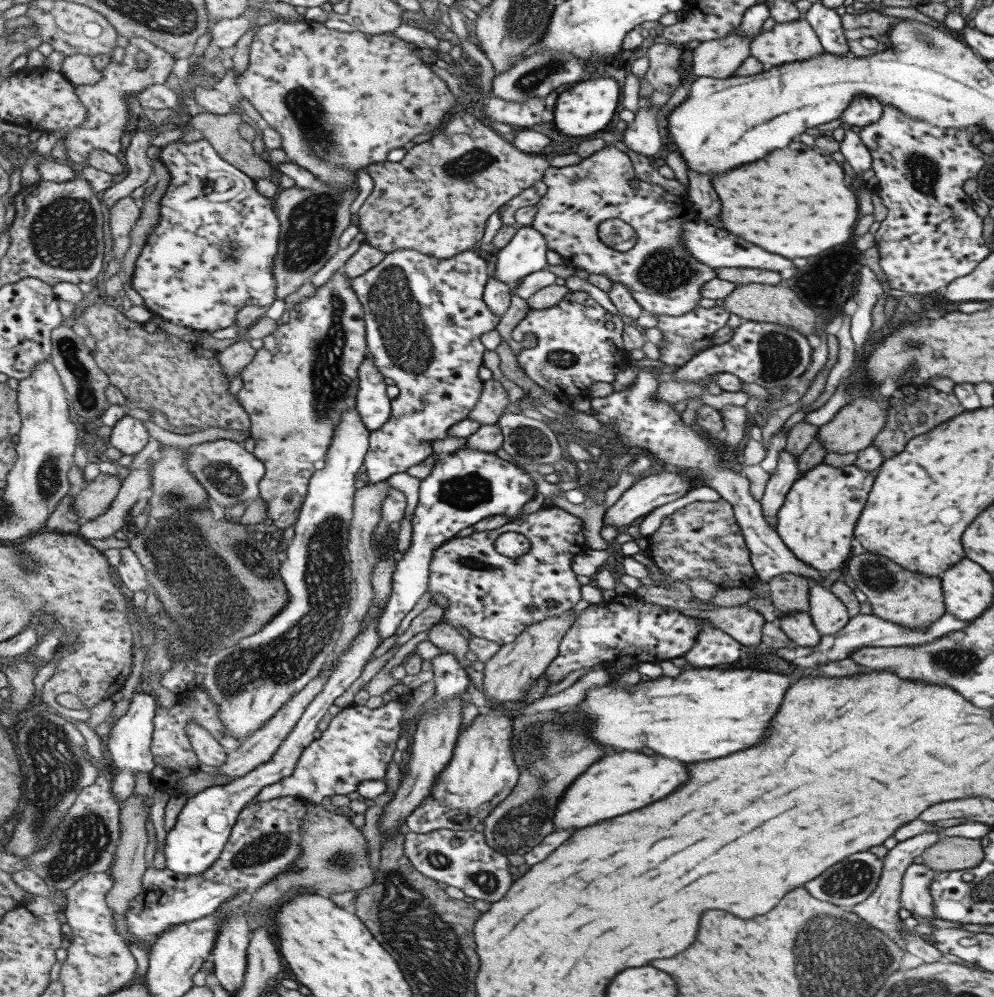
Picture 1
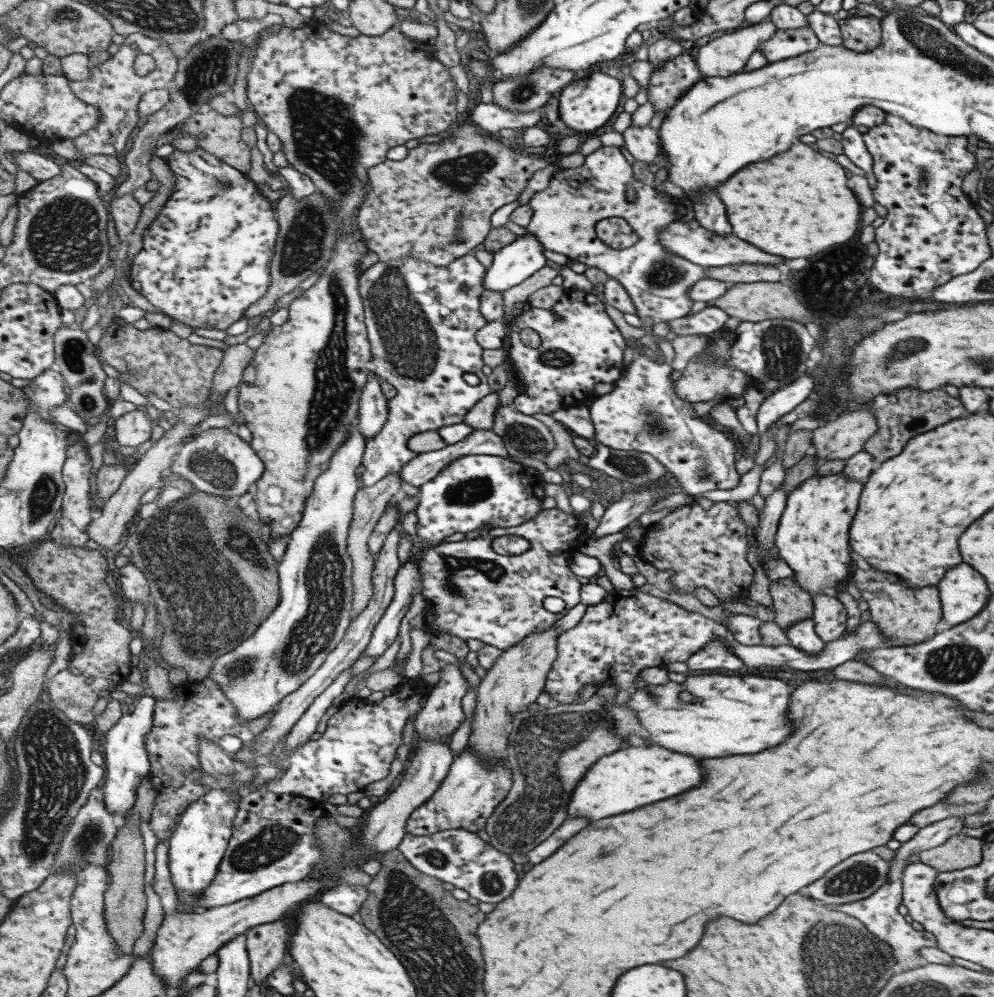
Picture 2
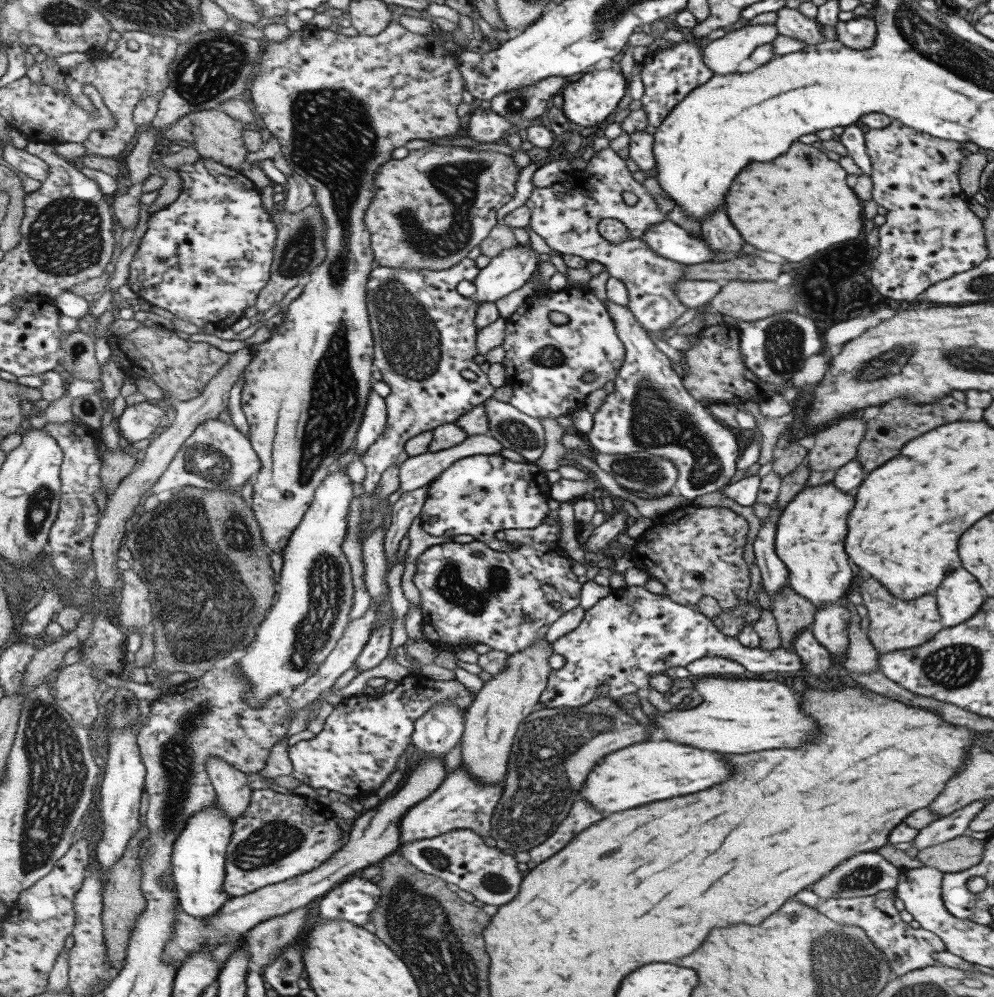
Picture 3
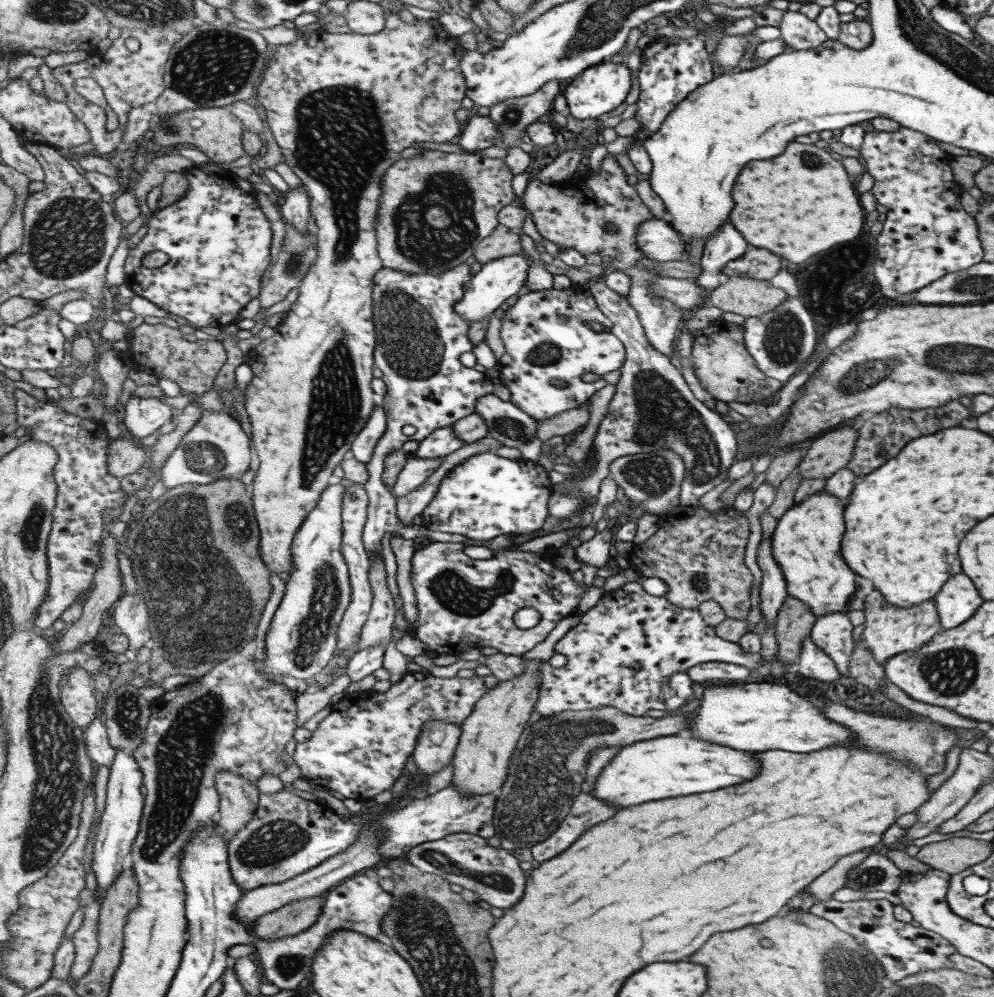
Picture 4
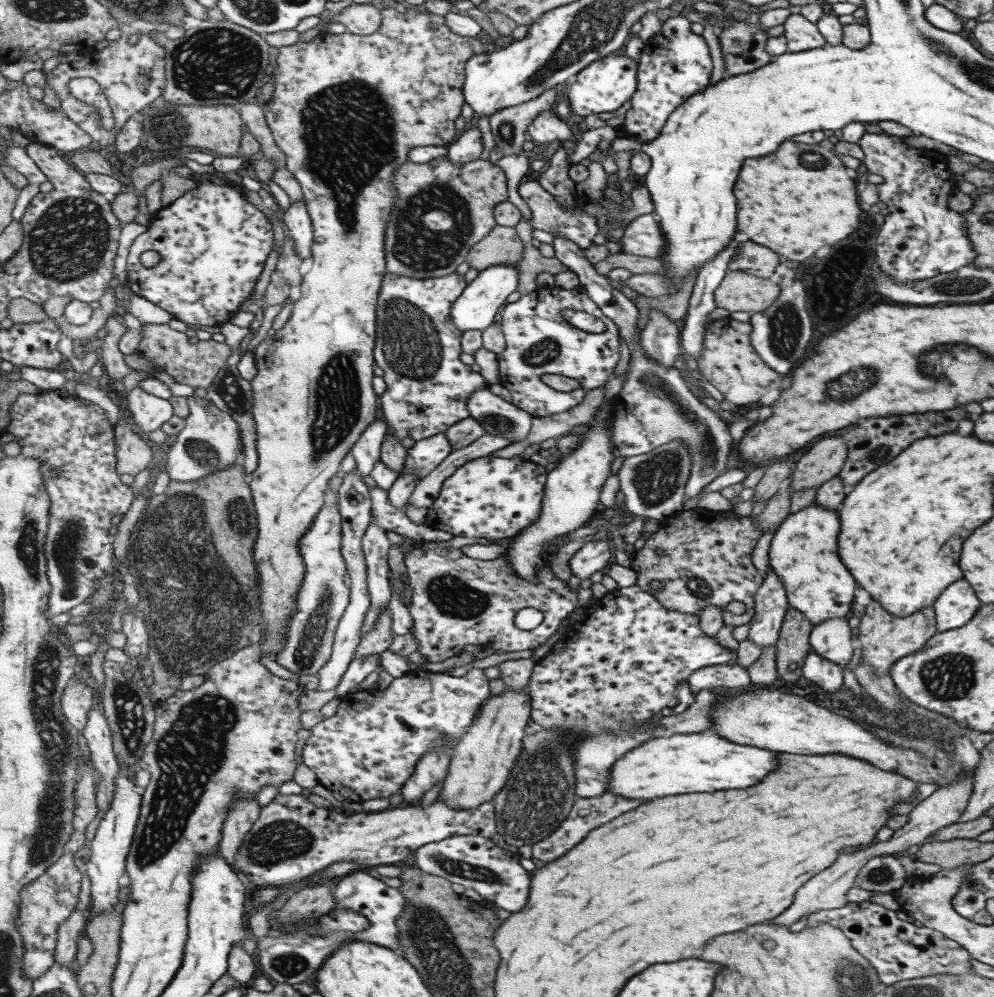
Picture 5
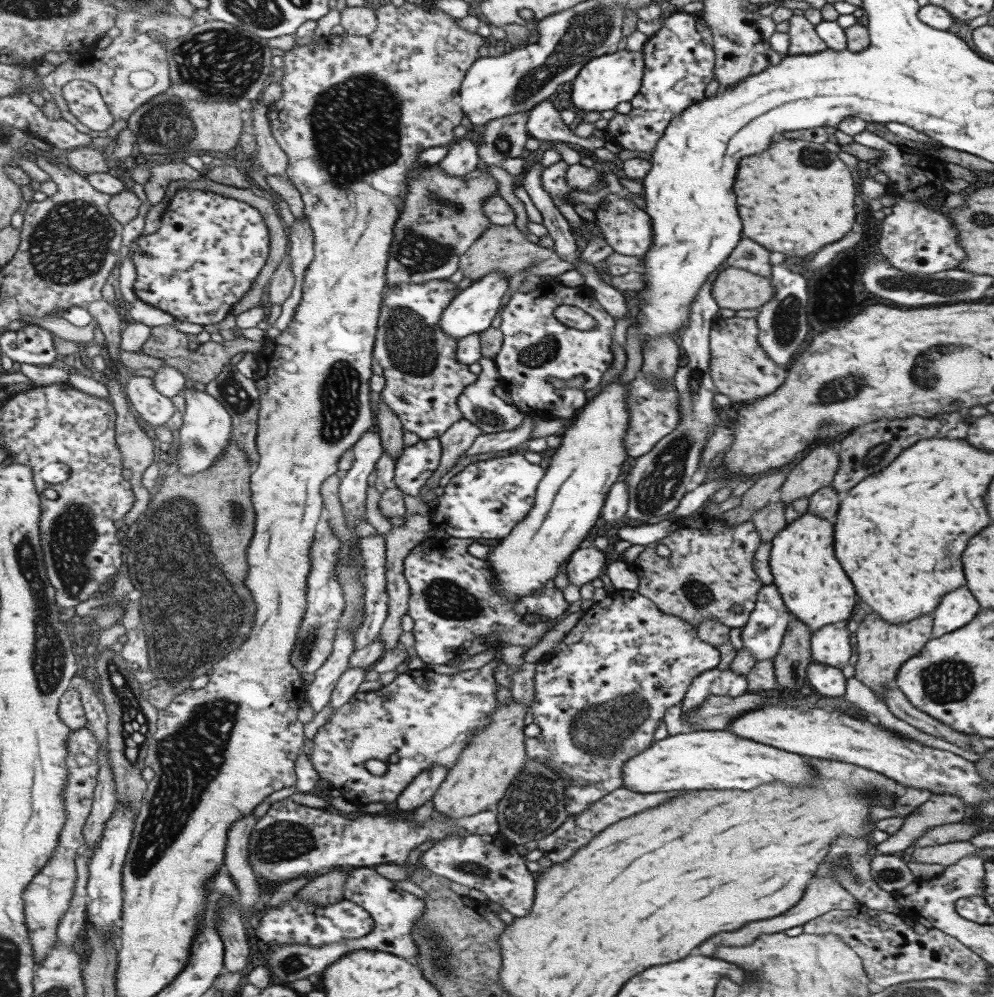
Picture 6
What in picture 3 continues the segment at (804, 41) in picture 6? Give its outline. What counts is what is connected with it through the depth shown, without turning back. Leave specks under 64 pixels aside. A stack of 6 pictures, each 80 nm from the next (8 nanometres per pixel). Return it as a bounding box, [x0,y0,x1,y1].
[774,7,824,46]

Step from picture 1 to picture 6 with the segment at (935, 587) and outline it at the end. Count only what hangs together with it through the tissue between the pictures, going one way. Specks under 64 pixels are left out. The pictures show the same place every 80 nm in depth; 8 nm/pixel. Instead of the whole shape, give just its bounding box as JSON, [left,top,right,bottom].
[853,613,932,700]

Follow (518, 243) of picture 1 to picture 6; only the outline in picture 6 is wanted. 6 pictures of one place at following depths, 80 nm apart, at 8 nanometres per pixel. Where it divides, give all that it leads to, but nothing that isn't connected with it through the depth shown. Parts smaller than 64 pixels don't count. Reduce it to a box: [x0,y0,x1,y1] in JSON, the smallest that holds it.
[439,272,508,340]

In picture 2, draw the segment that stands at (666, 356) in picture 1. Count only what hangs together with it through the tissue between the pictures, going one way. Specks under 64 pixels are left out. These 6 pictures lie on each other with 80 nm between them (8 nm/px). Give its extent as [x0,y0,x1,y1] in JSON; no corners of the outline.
[667,306,728,336]

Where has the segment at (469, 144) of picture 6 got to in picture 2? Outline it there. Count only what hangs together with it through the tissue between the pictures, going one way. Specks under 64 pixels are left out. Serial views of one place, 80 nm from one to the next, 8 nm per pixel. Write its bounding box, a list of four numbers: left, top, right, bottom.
[471,103,541,138]

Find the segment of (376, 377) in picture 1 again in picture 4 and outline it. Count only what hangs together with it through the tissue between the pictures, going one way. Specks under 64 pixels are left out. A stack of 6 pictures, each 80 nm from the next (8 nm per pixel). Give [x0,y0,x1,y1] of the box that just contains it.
[348,401,386,465]

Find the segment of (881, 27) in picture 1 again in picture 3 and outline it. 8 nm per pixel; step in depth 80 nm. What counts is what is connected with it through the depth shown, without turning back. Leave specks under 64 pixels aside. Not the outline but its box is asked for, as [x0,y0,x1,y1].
[833,16,876,50]

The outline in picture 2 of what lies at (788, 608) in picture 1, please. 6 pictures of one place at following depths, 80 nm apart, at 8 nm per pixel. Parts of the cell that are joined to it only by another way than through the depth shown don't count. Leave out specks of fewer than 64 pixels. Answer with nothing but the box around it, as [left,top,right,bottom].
[768,576,812,632]

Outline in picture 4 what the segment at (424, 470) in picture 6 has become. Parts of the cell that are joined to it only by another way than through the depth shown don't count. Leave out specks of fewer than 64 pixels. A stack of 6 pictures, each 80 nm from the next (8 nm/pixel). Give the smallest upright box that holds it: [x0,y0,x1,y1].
[413,426,464,459]

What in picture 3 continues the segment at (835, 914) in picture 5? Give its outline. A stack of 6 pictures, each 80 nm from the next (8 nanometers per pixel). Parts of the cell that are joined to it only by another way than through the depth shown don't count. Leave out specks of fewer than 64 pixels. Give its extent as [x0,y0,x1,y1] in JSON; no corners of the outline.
[814,890,945,977]

